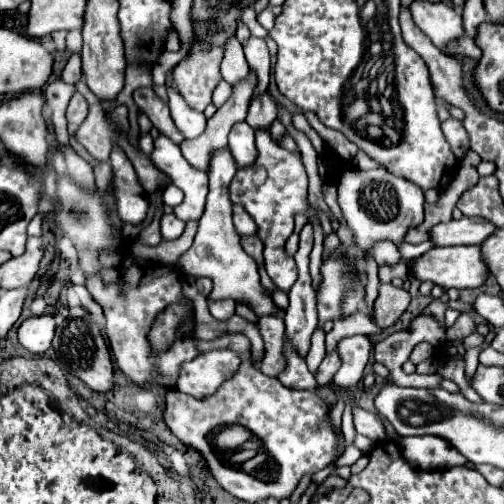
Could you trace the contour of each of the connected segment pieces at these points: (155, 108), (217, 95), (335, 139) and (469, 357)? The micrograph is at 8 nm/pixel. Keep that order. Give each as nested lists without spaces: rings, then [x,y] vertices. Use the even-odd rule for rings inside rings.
[[[139,88],[139,90],[135,90],[133,92],[133,100],[149,116],[149,120],[159,130],[159,134],[167,136],[169,140],[175,140],[175,144],[181,144],[185,140],[183,134],[179,132],[179,128],[173,124],[173,120],[169,116],[169,106],[163,104],[157,98],[157,94],[153,94],[151,88]]]
[[[221,80],[221,82],[217,84],[217,88],[213,90],[213,104],[219,108],[229,96],[231,96],[231,84],[225,82],[225,80]]]
[[[307,112],[305,116],[307,116],[309,124],[317,130],[317,134],[337,152],[339,158],[343,158],[343,162],[349,162],[357,154],[357,146],[353,142],[349,142],[341,132],[337,132],[333,128],[327,128],[313,112]]]
[[[471,346],[470,348],[466,349],[466,352],[463,356],[463,359],[466,364],[465,377],[467,379],[468,385],[470,386],[471,386],[473,375],[476,372],[476,369],[479,364],[478,356],[479,356],[480,351],[481,349],[475,350],[474,347],[472,349],[472,346]]]

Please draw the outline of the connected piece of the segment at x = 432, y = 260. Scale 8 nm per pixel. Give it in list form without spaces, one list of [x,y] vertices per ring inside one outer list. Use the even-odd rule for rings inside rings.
[[[449,246],[449,248],[431,248],[423,256],[415,258],[409,276],[415,276],[419,282],[433,282],[445,290],[449,288],[477,288],[487,278],[487,268],[481,260],[479,246]]]

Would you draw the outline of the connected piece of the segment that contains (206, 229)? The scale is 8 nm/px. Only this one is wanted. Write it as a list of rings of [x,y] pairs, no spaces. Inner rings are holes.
[[[227,148],[211,154],[211,164],[207,168],[209,178],[209,194],[207,194],[207,206],[199,220],[199,232],[195,236],[193,246],[179,256],[179,268],[189,276],[207,276],[213,280],[213,290],[207,296],[209,300],[219,298],[233,298],[233,300],[245,300],[249,308],[257,316],[275,314],[279,308],[273,304],[271,298],[263,294],[263,286],[259,284],[259,272],[257,264],[251,256],[247,256],[239,244],[239,234],[233,228],[231,222],[231,200],[229,200],[229,184],[237,172],[235,158]]]

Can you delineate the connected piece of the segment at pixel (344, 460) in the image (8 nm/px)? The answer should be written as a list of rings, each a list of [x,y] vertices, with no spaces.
[[[349,444],[347,448],[345,448],[345,452],[337,458],[337,462],[335,462],[335,466],[351,466],[355,460],[359,460],[363,456],[363,452],[357,448],[357,446],[353,446],[353,444]]]

